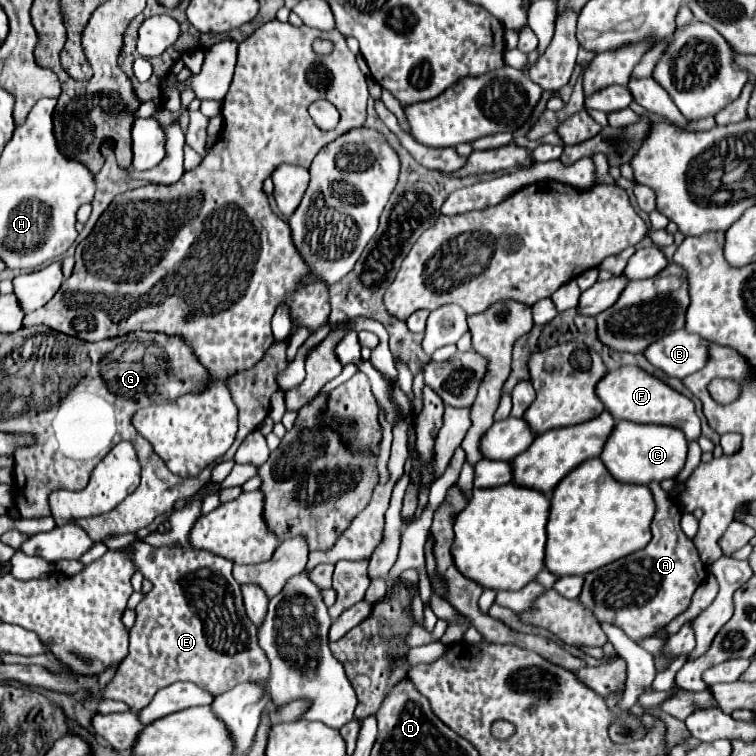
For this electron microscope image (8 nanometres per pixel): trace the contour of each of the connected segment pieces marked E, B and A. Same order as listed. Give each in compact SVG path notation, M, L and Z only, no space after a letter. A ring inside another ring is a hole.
M139 539L119 551L127 553L135 561L135 569L153 583L153 589L141 599L135 609L137 619L129 631L127 657L117 667L113 679L103 689L91 691L87 701L99 703L103 699L117 699L127 703L133 711L141 711L159 689L175 681L195 683L215 697L225 693L227 689L233 689L239 683L257 683L263 687L267 685L269 661L257 643L257 627L245 615L241 587L231 575L231 561L197 549L151 547Z
M679 329L651 343L643 355L653 367L665 371L669 377L683 379L705 365L707 345L709 343L699 335Z
M649 483L655 497L655 519L651 523L651 541L647 547L613 561L585 575L583 593L579 595L583 605L589 607L599 621L621 627L633 641L641 641L655 633L659 627L671 623L677 615L687 611L695 589L705 581L707 567L699 559L699 551L691 539L679 527L681 509L677 499L665 493L659 483Z

